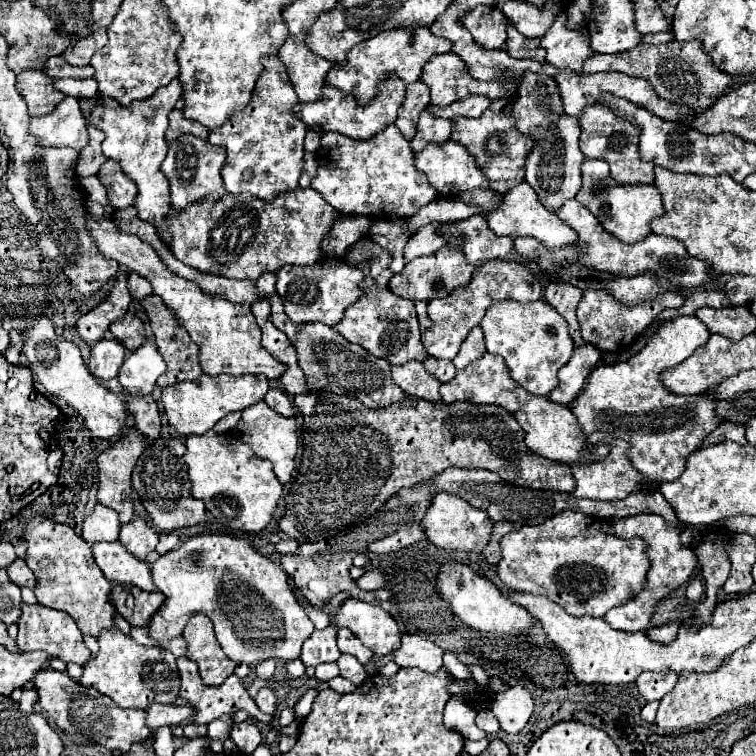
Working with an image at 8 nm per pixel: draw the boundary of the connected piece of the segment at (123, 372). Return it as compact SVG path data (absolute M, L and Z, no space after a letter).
M143 343L129 353L119 369L119 383L129 395L151 395L155 381L165 373L165 361L153 343Z

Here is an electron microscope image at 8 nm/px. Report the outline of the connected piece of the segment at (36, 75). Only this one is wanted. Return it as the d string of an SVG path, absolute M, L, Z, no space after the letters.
M23 71L17 75L17 91L25 99L31 117L47 115L59 101L65 99L61 91L53 87L53 79L45 71Z

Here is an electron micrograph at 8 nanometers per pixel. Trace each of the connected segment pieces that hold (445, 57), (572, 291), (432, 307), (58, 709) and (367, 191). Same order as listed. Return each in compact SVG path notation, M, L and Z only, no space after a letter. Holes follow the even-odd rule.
M443 53L443 55L435 55L433 59L429 59L429 63L421 71L419 81L423 81L429 87L429 91L431 91L431 105L439 105L439 107L451 105L453 101L459 101L459 99L463 99L467 95L485 95L491 101L511 99L515 95L515 91L517 91L513 83L503 83L503 81L501 83L481 83L481 81L475 81L465 71L463 61L457 55L453 55L453 53Z
M549 283L545 287L545 301L555 309L559 311L559 315L567 321L569 325L569 333L575 341L575 347L581 347L583 345L583 337L581 337L580 324L577 321L577 315L575 315L575 309L581 301L581 295L583 291L573 287L573 285L557 285L557 283Z
M491 259L473 273L473 279L467 287L455 289L449 297L429 301L429 319L433 321L433 327L421 335L421 343L427 349L427 355L433 355L437 359L453 359L459 351L459 345L465 341L467 333L481 321L481 317L493 303L505 299L531 303L541 299L541 291L543 289L539 277L535 277L525 265Z
M53 669L39 671L35 675L35 689L39 693L41 709L49 719L55 721L55 725L63 733L85 735L105 749L121 753L127 753L133 743L143 743L153 737L153 731L145 725L145 711L117 707L113 701L109 701L109 697L101 695L97 689L79 685L67 673L59 673Z
M389 125L385 131L377 133L377 137L367 141L351 139L341 133L325 133L321 137L321 147L315 153L315 159L319 163L319 169L317 177L311 181L311 187L323 193L323 199L345 215L367 215L375 219L391 215L409 217L437 197L437 191L429 185L425 173L415 169L409 141L401 135L401 131L395 125ZM331 163L351 165L337 169L331 167ZM347 171L349 173L357 171L359 177L363 177L365 173L365 181L341 181L343 177L347 179ZM401 205L403 209L397 209Z

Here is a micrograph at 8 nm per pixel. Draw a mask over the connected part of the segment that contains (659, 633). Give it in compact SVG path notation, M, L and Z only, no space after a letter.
M669 621L667 627L663 627L663 625L647 627L647 635L657 643L665 643L667 645L677 637L677 629L679 629L679 621Z

